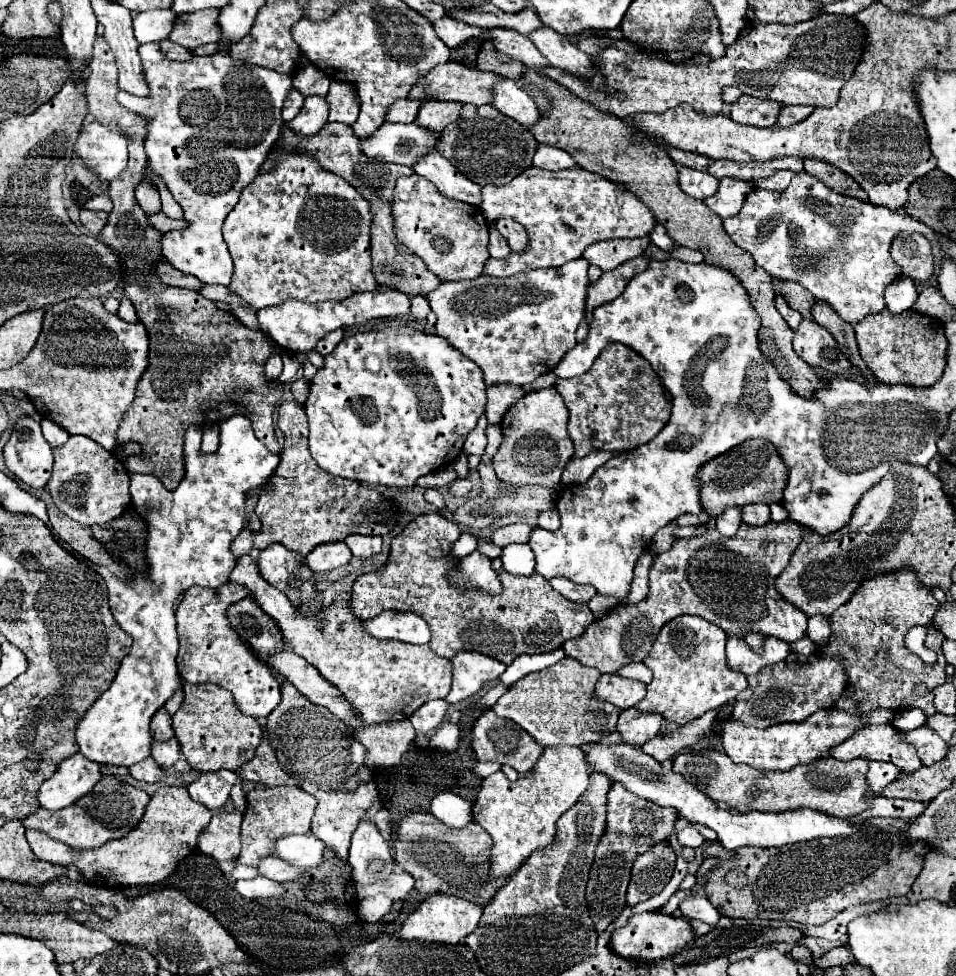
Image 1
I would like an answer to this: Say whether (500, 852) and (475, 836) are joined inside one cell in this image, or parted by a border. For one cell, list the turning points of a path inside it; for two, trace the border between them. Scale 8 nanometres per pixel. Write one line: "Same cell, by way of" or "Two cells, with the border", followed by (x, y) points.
Two cells, with the border (473, 820), (483, 827), (492, 839), (492, 847), (489, 851), (490, 868), (488, 868), (488, 878), (508, 878)

